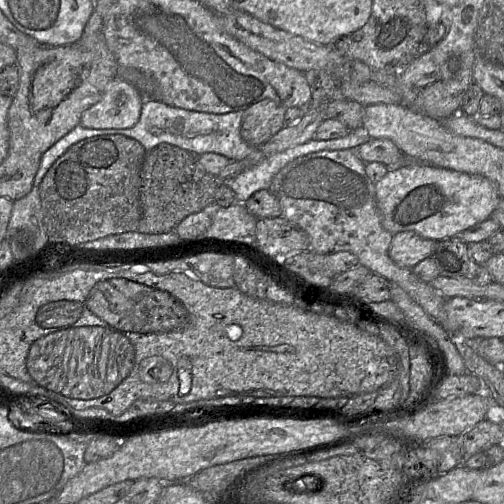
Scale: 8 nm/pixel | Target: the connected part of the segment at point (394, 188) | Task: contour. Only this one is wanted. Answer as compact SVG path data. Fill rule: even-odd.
M416 163L389 168L386 175L376 183L376 201L382 225L391 234L413 231L424 238L437 241L451 239L488 219L497 208L500 196L495 184L485 177Z

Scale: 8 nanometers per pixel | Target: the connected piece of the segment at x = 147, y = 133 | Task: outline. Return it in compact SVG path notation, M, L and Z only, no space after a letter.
M144 99L138 121L131 128L122 129L89 129L78 124L69 133L53 144L41 157L40 165L34 178L33 187L39 187L45 174L53 163L68 148L77 142L92 136L120 134L138 141L146 151L161 143L168 143L196 155L217 153L230 161L241 161L247 158L256 148L240 135L242 111L225 114L213 114L169 106L156 99Z

